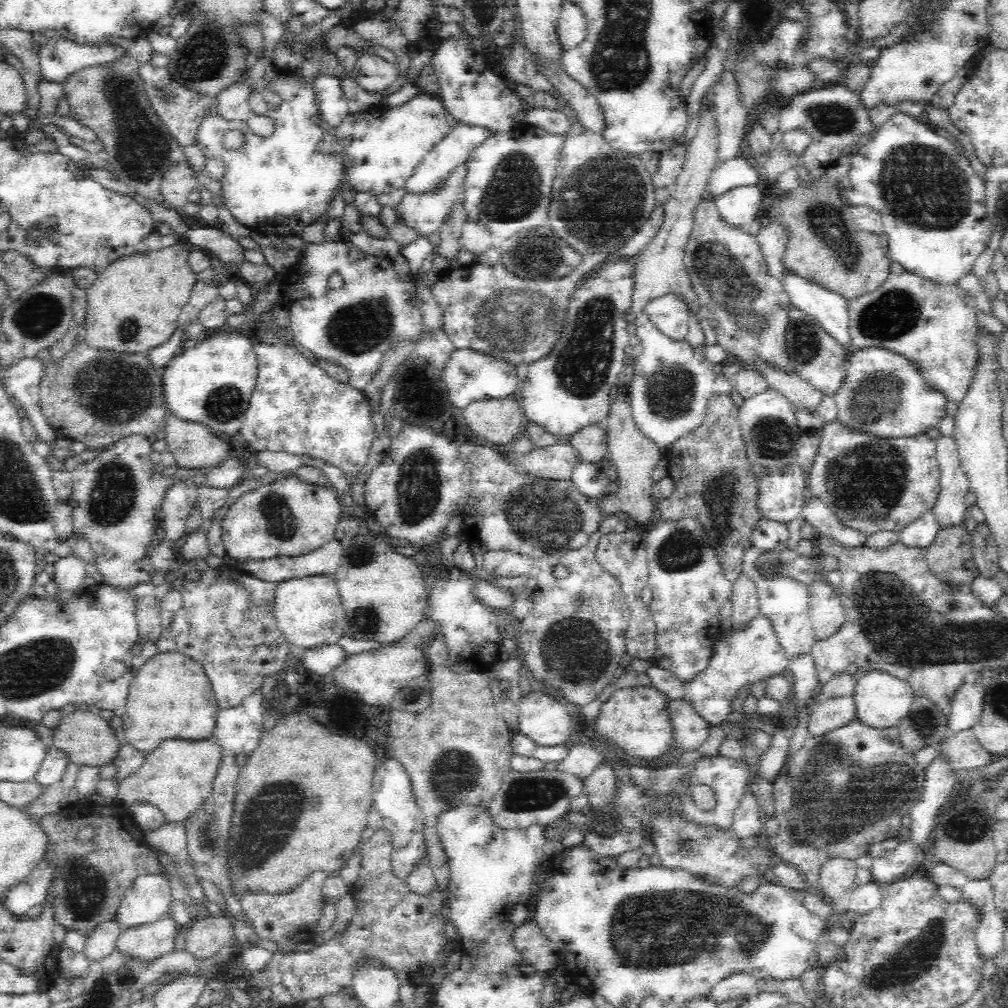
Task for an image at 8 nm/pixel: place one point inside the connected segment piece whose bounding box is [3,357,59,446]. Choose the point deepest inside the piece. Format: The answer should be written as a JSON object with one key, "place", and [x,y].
{"place":[21,382]}

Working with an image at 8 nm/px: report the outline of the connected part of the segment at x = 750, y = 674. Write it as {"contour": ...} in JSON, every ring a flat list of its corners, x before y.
{"contour":[[758,614,758,618,746,630,732,633,730,638,721,638,716,644,716,652,712,654,711,665,692,681,679,681,674,672,652,664,643,673,653,688,660,690,671,701,688,703,694,713,708,722,710,727,714,727,728,722,738,690,745,684,758,683,777,674,782,675,786,668,785,650,777,641,771,622]]}

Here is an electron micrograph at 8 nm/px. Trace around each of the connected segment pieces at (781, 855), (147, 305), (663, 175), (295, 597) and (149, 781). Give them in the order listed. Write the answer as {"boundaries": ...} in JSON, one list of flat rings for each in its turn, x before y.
{"boundaries":[[[853,721,842,729,834,730,829,734,824,734,822,737,809,737,806,739,804,746,800,750,792,752,788,756,785,766,774,775,771,783,775,810,773,817,780,821,780,829,779,834,775,838,768,838,769,843,767,846,771,848,777,862,796,868,806,886,811,890,817,890,823,866,827,865,828,862,834,860,834,858,845,858,846,860,855,861,858,857,868,853,869,848,873,844,882,843,898,836,898,832,902,828,902,819,908,816,909,810,918,800,921,789,924,786,925,770,916,762,915,754,911,754,904,749,896,727,876,729,860,725,857,721]],[[182,243,176,247,148,253,134,253,120,257,106,266,97,275,96,281,87,288,87,305,83,329,84,345,100,353,118,352,123,354,145,355,148,350,163,344,172,336,177,318,188,302,193,287,197,284,196,274,188,267,190,248]],[[675,145,674,147,659,153,656,172,650,173,650,184,654,190,672,188,677,176,681,173,686,147]],[[310,575,278,583,275,622,280,636,296,651,336,644,346,634,345,610,332,576]],[[171,740,163,742,159,749,146,756,145,762,134,774,131,774,119,783,119,789,116,792,116,802,127,806,137,800,145,800,160,811,165,825,178,824,186,826,186,822,188,822,192,814,198,810,198,807,211,793,211,786,221,762,222,748,212,745,212,742,209,740,200,742]]]}

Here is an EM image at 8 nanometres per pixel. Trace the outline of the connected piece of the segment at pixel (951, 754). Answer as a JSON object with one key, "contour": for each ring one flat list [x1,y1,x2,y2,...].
{"contour":[[973,729,950,733,942,747,947,752,948,761,957,770,972,770,992,763,991,755,977,743]]}

